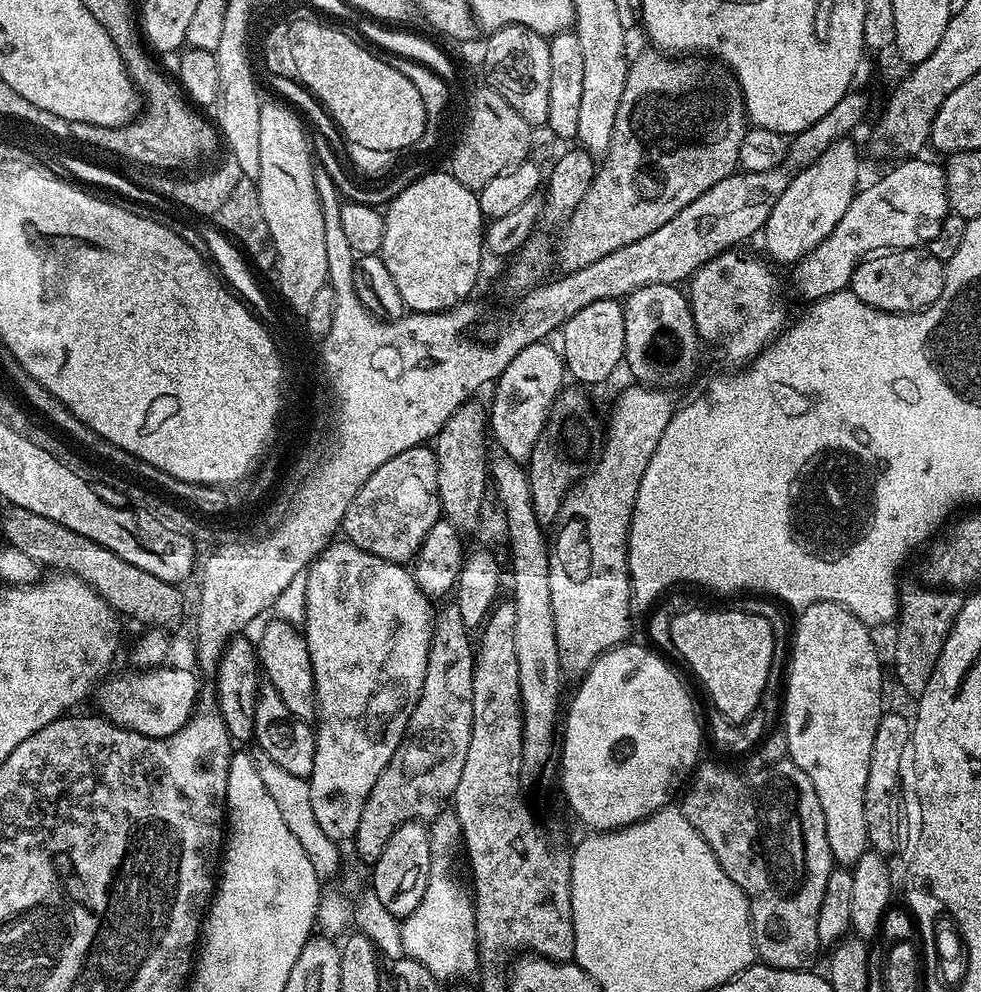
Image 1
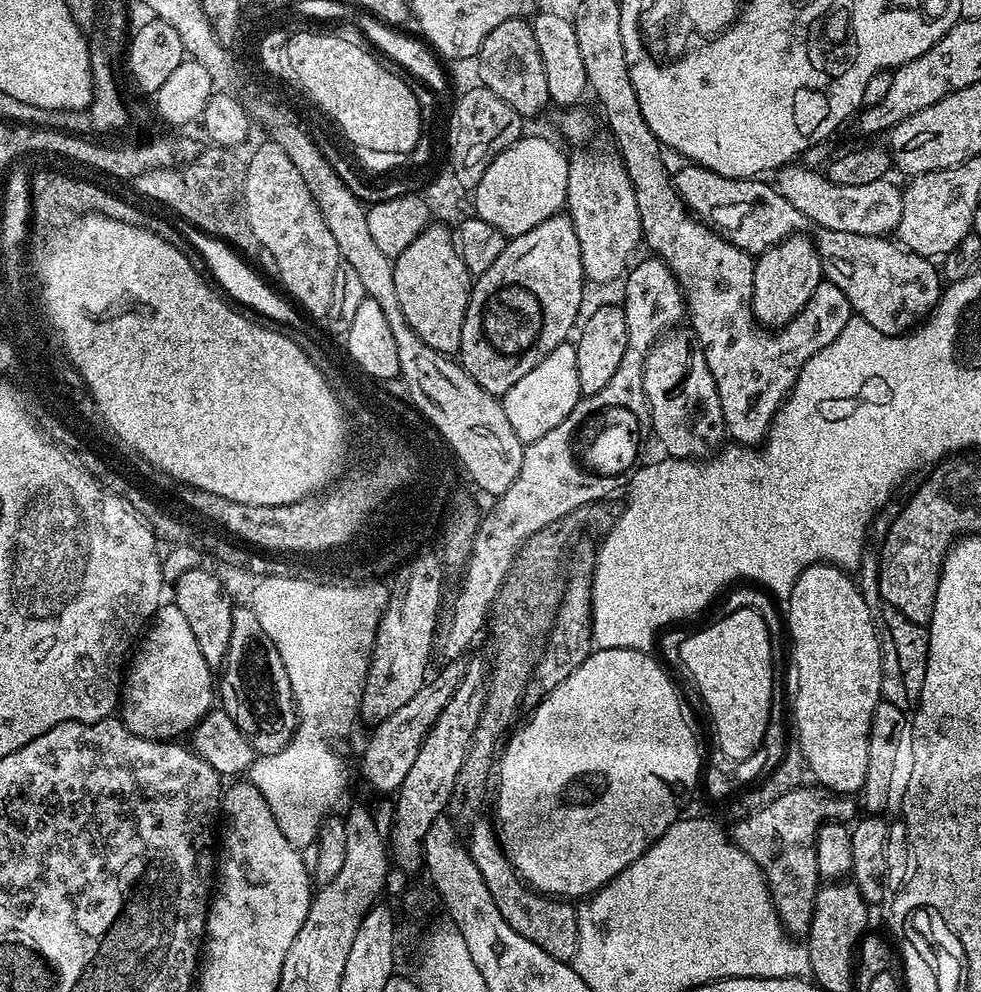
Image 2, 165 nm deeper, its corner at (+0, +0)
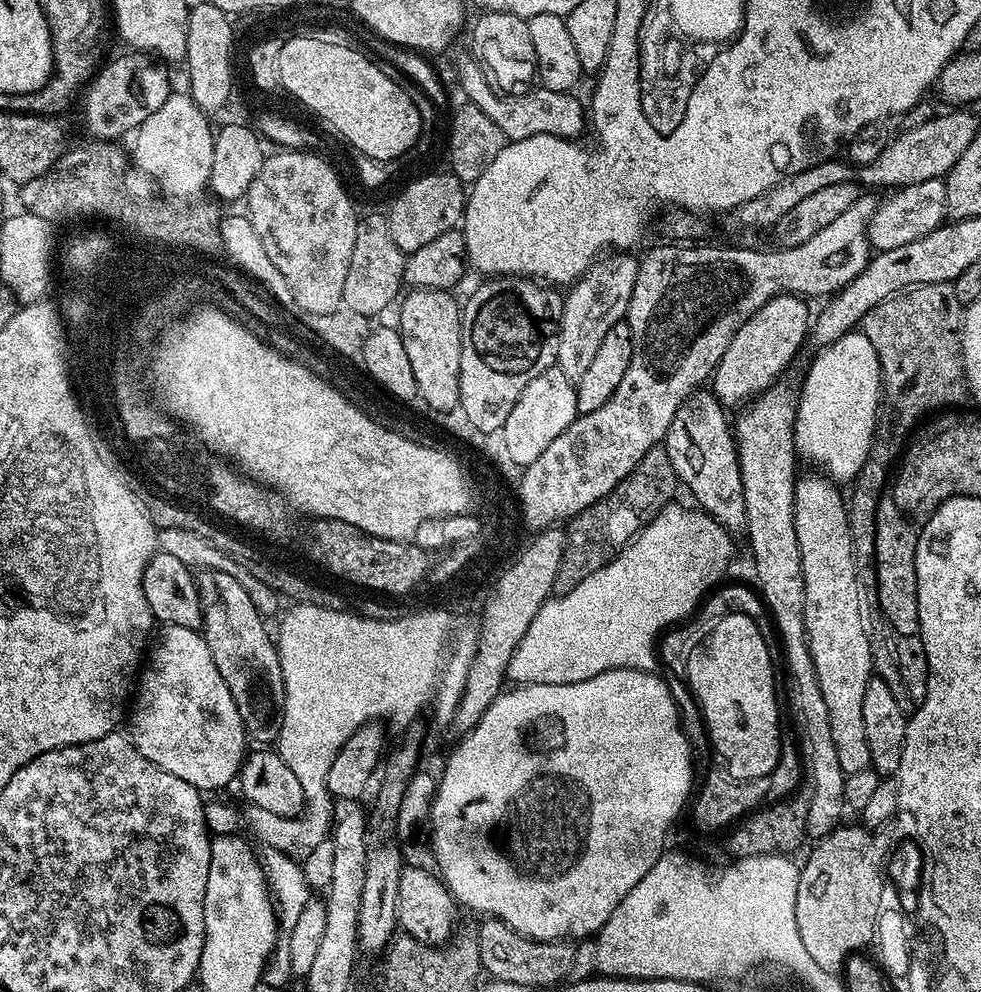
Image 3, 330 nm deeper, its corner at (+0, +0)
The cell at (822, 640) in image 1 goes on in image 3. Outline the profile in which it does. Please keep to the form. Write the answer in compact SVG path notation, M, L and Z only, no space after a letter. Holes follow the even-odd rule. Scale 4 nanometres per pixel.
M823 474L816 476L801 475L796 482L796 513L794 514L794 530L798 530L798 542L802 550L802 574L806 582L806 634L810 646L810 658L814 658L814 670L818 674L818 684L822 686L822 694L826 698L826 711L830 713L830 730L834 730L834 747L838 749L838 763L845 774L866 770L872 763L870 758L870 742L866 742L866 722L862 720L862 700L866 698L866 686L874 679L870 642L866 639L866 626L862 622L862 602L860 601L860 583L854 562L854 546L850 538L850 522L848 521L848 505L845 497L840 497L840 492L835 483Z

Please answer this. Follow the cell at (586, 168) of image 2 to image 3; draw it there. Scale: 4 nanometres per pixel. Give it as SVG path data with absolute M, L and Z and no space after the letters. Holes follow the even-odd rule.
M608 254L592 263L583 276L571 285L569 292L572 293L564 296L555 363L559 375L565 381L575 382L582 378L582 374L586 374L610 326L627 317L630 294L634 294L634 282L638 278L639 269L640 262L635 255Z

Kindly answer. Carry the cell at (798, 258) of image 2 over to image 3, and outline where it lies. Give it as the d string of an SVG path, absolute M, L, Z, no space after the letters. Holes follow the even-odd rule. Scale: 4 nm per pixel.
M777 294L770 298L753 316L743 324L730 338L730 346L726 346L726 354L718 362L714 375L710 380L711 391L724 405L725 409L732 410L737 406L743 406L752 399L753 396L759 396L761 392L771 388L773 384L781 379L780 376L792 364L792 359L800 352L800 347L810 336L810 312L808 316L809 301L805 297L795 294Z

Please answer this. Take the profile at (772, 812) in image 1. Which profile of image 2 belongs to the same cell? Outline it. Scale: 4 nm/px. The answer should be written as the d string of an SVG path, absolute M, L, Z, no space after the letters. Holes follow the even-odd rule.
M801 786L799 788L791 788L786 794L782 794L778 798L774 798L770 802L770 806L766 806L762 810L758 810L749 816L739 817L739 819L735 821L736 825L733 826L732 832L730 828L730 839L732 843L739 846L746 854L750 854L750 858L754 858L754 862L762 870L764 880L768 883L768 892L772 896L772 904L776 908L776 917L780 920L780 925L784 927L785 932L793 938L807 937L810 926L812 925L812 911L814 910L814 902L816 901L816 889L821 887L822 884L820 875L818 874L818 866L816 865L816 835L818 834L818 830L823 826L823 824L827 824L829 822L839 822L841 824L851 825L858 816L858 813L856 813L856 804L852 801L855 799L853 799L851 795L829 792L827 788L819 786L811 787L812 788Z

